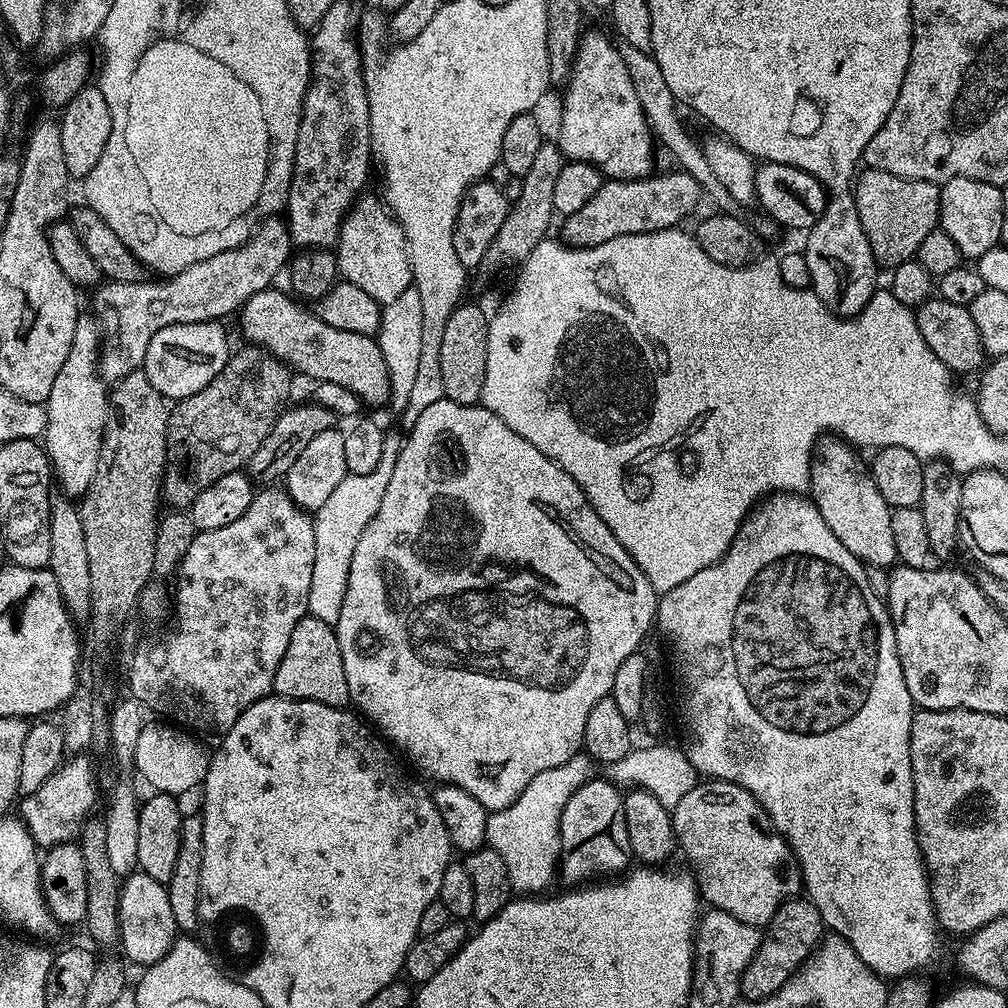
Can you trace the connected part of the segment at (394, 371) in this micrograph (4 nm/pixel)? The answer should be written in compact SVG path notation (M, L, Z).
M413 286L407 288L394 300L383 305L380 315L380 329L376 335L379 349L386 361L387 369L390 372L391 394L388 396L386 408L377 409L371 419L379 429L389 431L392 427L392 420L400 416L408 404L408 398L415 383L417 369L420 361L421 351L421 329L422 329L422 305L420 294Z

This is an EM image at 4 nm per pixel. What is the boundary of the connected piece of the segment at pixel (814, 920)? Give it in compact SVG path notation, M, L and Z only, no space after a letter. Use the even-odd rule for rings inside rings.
M793 898L784 901L766 926L766 935L760 941L759 950L740 975L741 997L745 1000L770 998L770 994L777 992L801 968L805 960L815 953L825 935L824 919L811 900Z

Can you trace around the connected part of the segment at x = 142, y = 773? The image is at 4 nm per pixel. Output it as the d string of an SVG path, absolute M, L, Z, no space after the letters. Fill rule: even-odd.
M168 722L156 723L160 724L145 723L139 735L135 754L135 771L138 773L139 779L143 783L145 780L148 784L160 784L156 785L159 791L173 794L188 792L195 784L196 787L203 785L204 775L208 773L209 749L204 749L196 741L199 739L183 727L173 726Z

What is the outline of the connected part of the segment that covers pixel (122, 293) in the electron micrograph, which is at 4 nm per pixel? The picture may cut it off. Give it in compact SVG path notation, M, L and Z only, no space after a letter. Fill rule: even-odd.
M269 218L267 220L259 221L258 227L252 234L252 238L247 240L244 244L240 245L239 248L234 250L226 250L222 254L214 254L214 258L206 258L202 262L194 262L194 266L186 266L184 272L178 273L176 276L170 276L161 279L159 282L161 284L155 284L151 278L145 278L139 280L138 282L104 282L95 289L97 294L93 298L92 304L96 309L94 309L94 315L100 322L100 327L102 329L103 335L106 339L103 341L102 347L100 349L100 375L104 377L105 381L115 382L126 378L126 374L131 372L141 371L144 367L144 359L146 358L146 346L150 346L150 338L154 338L154 334L158 334L158 330L162 330L166 326L174 326L175 324L207 324L209 322L220 322L225 318L223 316L228 316L231 314L239 313L240 309L244 307L244 303L248 301L250 297L254 294L258 294L264 288L273 287L276 275L283 273L285 271L286 265L289 263L290 257L293 255L294 245L292 243L292 235L288 233L288 225L283 219L280 218Z

